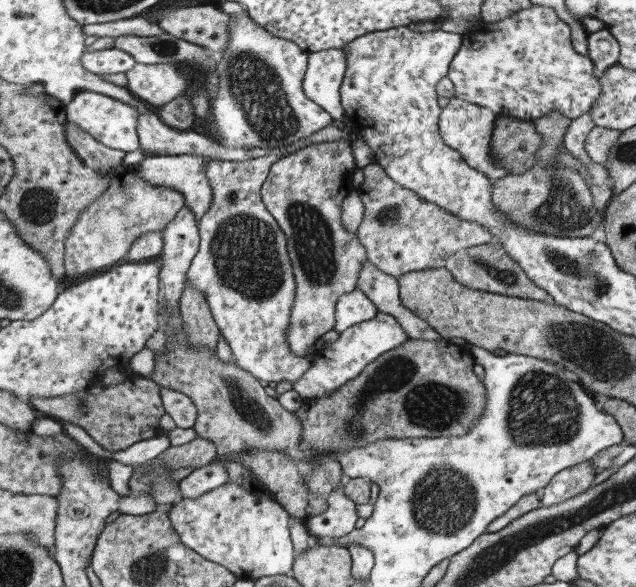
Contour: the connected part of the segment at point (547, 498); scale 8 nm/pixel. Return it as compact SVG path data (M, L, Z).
M591 460L562 469L541 489L540 505L549 507L585 491L592 485L595 475L596 469Z

